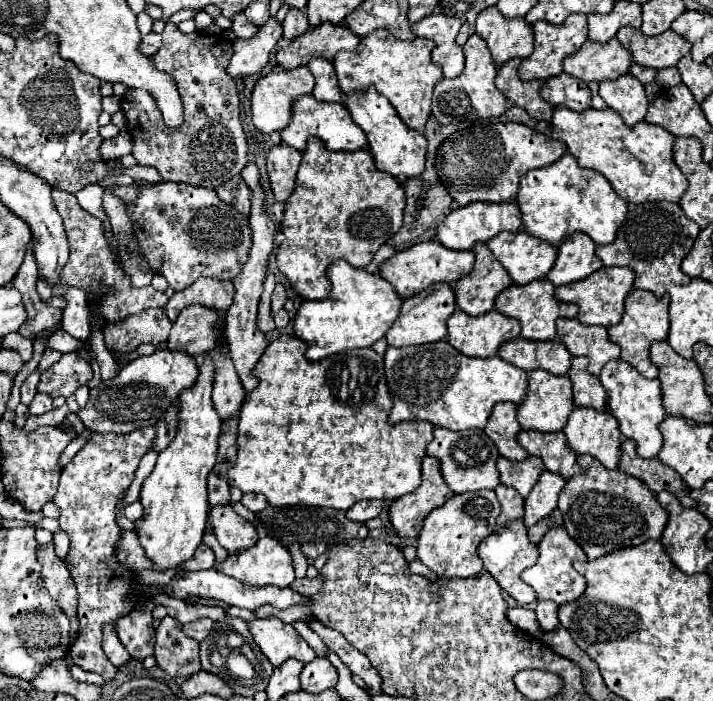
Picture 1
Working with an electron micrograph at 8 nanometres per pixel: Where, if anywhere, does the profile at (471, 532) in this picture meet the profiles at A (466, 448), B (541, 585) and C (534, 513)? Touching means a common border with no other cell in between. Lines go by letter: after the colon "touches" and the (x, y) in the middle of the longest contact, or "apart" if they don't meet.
A: touches (476, 490)
B: apart
C: apart

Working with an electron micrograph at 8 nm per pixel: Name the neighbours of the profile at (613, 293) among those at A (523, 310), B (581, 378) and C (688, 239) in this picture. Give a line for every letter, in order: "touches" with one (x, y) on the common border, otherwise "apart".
A: touches (566, 301)
B: apart
C: touches (628, 268)

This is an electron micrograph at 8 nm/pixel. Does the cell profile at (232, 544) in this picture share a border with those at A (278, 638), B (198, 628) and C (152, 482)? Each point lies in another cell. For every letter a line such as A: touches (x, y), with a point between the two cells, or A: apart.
A: apart
B: apart
C: touches (207, 519)

